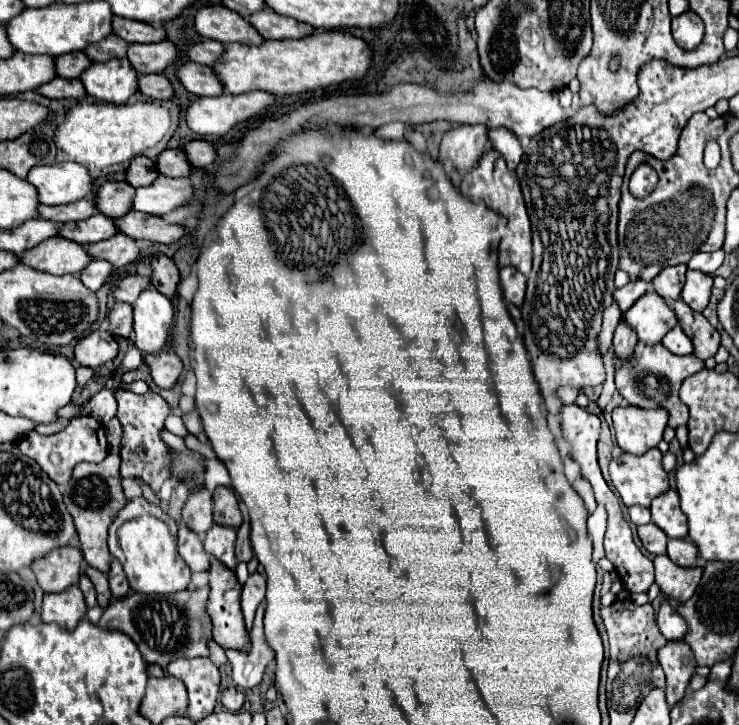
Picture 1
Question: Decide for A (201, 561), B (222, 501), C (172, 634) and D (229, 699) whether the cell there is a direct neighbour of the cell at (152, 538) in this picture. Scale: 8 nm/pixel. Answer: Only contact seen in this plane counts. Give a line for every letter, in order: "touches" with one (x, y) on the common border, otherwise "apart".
A: touches (180, 554)
B: apart
C: touches (156, 594)
D: apart

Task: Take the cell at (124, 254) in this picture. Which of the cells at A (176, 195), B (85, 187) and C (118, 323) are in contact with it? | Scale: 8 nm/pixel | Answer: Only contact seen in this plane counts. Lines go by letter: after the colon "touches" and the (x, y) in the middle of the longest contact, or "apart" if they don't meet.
A: apart
B: apart
C: apart

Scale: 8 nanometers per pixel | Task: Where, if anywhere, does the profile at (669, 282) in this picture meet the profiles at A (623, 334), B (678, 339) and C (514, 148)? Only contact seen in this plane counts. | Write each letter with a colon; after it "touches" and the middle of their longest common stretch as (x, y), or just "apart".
A: apart
B: apart
C: apart

